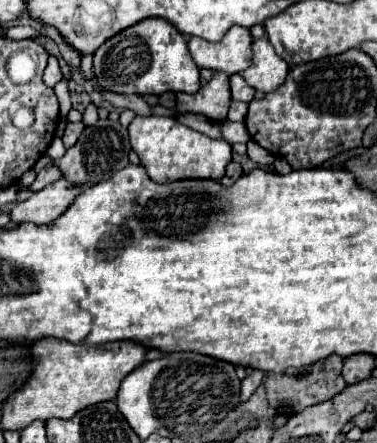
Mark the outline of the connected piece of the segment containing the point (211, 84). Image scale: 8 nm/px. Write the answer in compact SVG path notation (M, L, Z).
M215 72L209 82L205 82L197 94L177 94L177 110L181 114L193 112L203 114L205 118L213 122L221 122L227 118L231 102L231 90L229 90L229 76L223 72Z

